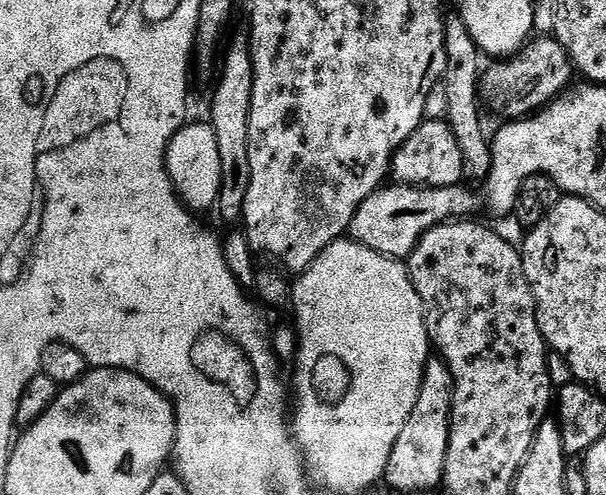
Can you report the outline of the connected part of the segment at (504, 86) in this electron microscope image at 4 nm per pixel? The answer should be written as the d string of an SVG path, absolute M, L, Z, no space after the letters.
M552 36L536 38L534 37L526 42L516 54L511 54L508 58L489 64L493 66L486 65L484 67L479 83L479 98L484 109L486 111L489 109L493 114L498 114L501 120L528 118L536 114L544 106L548 106L558 94L562 93L570 85L569 77L574 77L575 71L572 62L569 60L569 54L557 43L556 38Z

